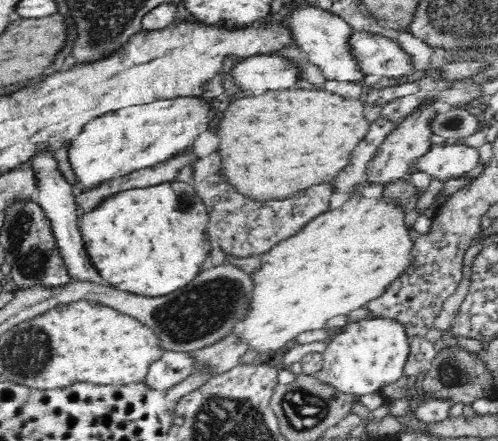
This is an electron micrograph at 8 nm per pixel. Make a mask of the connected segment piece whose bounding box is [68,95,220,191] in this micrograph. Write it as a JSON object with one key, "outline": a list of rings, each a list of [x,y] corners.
{"outline":[[[178,96],[178,98],[166,98],[166,100],[156,99],[152,102],[142,103],[141,105],[127,106],[105,116],[91,121],[85,130],[74,140],[69,147],[68,161],[71,164],[74,176],[76,176],[76,191],[88,190],[98,186],[100,182],[106,182],[114,176],[122,176],[142,168],[152,168],[156,164],[164,164],[168,160],[172,161],[174,156],[192,151],[194,140],[210,132],[214,122],[220,120],[220,110],[212,106],[214,98],[198,98],[196,96]]]}

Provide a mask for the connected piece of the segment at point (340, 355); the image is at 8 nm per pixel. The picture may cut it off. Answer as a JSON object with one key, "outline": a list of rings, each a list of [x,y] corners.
{"outline":[[[390,318],[363,319],[348,323],[335,335],[323,351],[323,369],[328,374],[327,382],[339,391],[358,395],[381,392],[386,386],[403,377],[403,366],[409,355],[409,338],[405,328]]]}

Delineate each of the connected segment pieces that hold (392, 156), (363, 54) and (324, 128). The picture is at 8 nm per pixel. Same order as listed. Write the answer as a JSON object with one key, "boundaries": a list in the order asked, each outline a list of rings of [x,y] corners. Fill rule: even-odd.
{"boundaries":[[[[432,104],[422,108],[420,113],[415,113],[400,123],[399,128],[393,131],[382,145],[376,150],[376,154],[367,165],[368,182],[375,185],[388,185],[396,180],[409,176],[415,169],[417,159],[428,153],[432,146],[430,131],[430,119],[436,114]]],[[[355,31],[352,34],[352,53],[360,61],[366,74],[378,74],[386,78],[404,78],[414,74],[414,62],[408,52],[392,37]]],[[[309,86],[286,90],[269,90],[257,93],[254,96],[238,98],[236,102],[233,101],[230,104],[232,106],[226,110],[226,118],[222,118],[222,126],[220,126],[220,140],[222,140],[220,154],[226,162],[226,176],[230,178],[230,182],[234,182],[234,186],[238,186],[238,190],[242,190],[242,194],[250,194],[252,199],[287,199],[302,190],[317,185],[332,185],[340,172],[350,165],[354,152],[362,142],[365,142],[365,136],[369,134],[371,126],[368,118],[364,116],[365,100],[344,98],[344,96],[330,92],[330,90],[316,90]]]]}

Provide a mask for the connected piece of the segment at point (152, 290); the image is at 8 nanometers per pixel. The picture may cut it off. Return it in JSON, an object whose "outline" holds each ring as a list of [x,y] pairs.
{"outline":[[[172,181],[146,190],[124,190],[114,194],[102,206],[82,216],[80,230],[92,264],[108,284],[124,292],[152,298],[186,286],[192,278],[196,278],[210,254],[208,212],[194,188],[186,182]]]}

